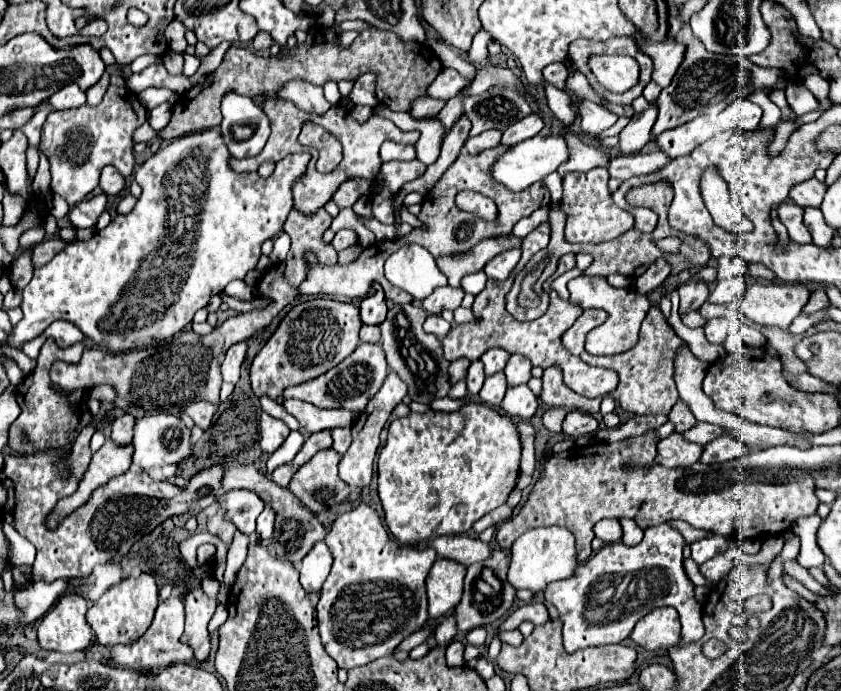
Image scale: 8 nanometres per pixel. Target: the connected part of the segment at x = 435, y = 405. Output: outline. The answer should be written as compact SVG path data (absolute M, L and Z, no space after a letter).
M437 398L437 400L433 400L429 406L433 408L433 410L443 410L443 412L453 412L453 410L459 410L461 408L461 404L463 404L463 400L453 400L453 398Z

